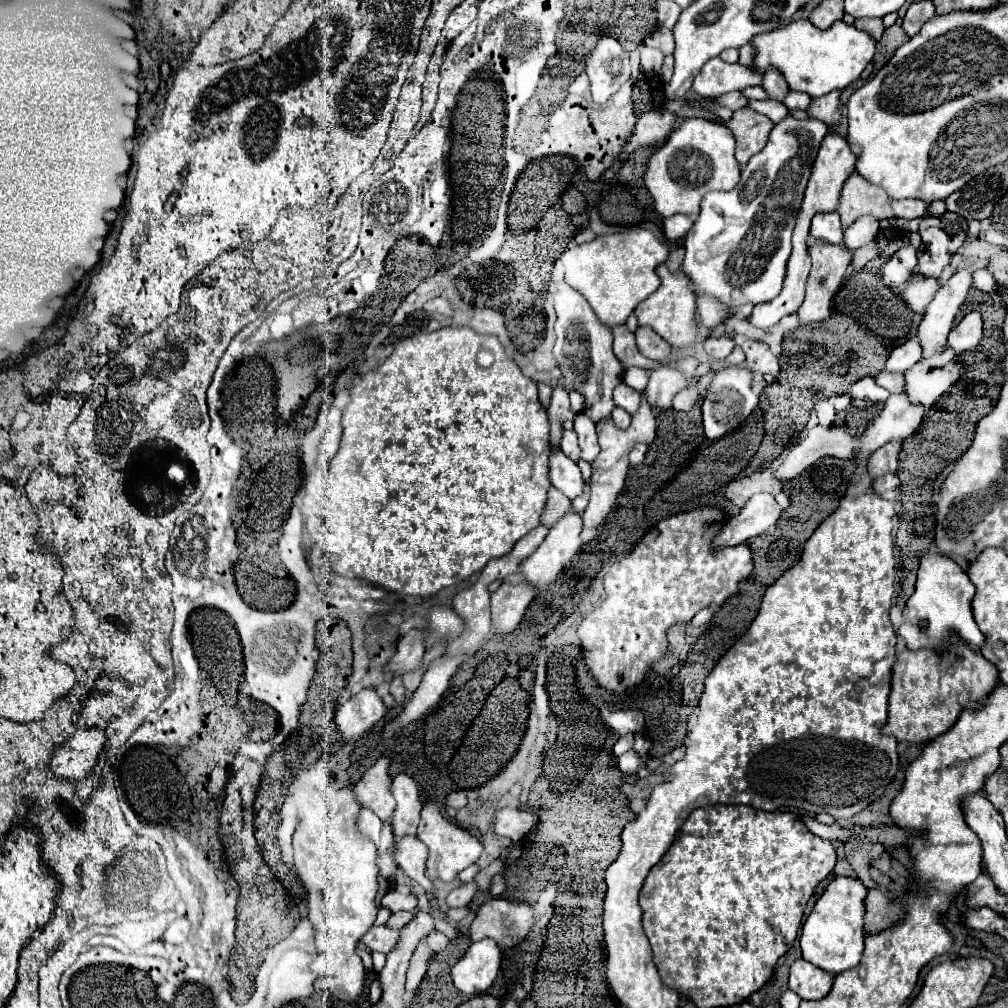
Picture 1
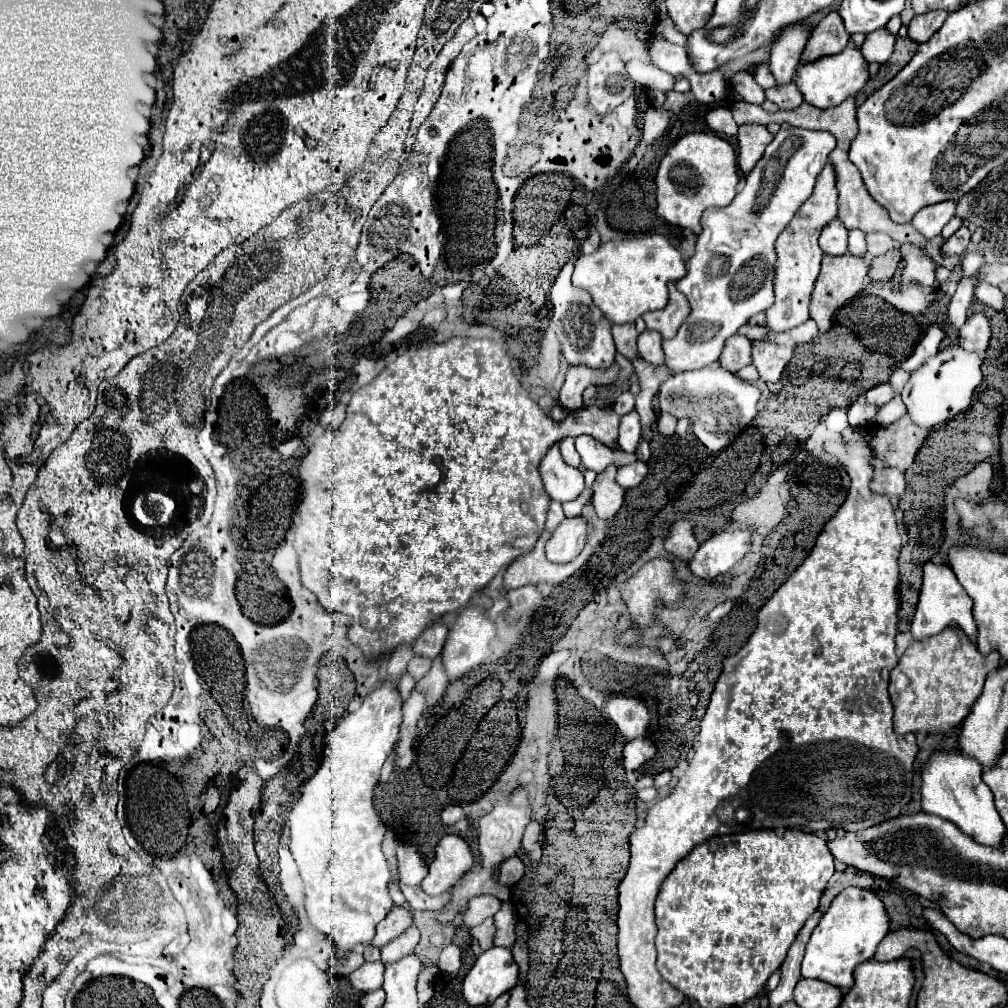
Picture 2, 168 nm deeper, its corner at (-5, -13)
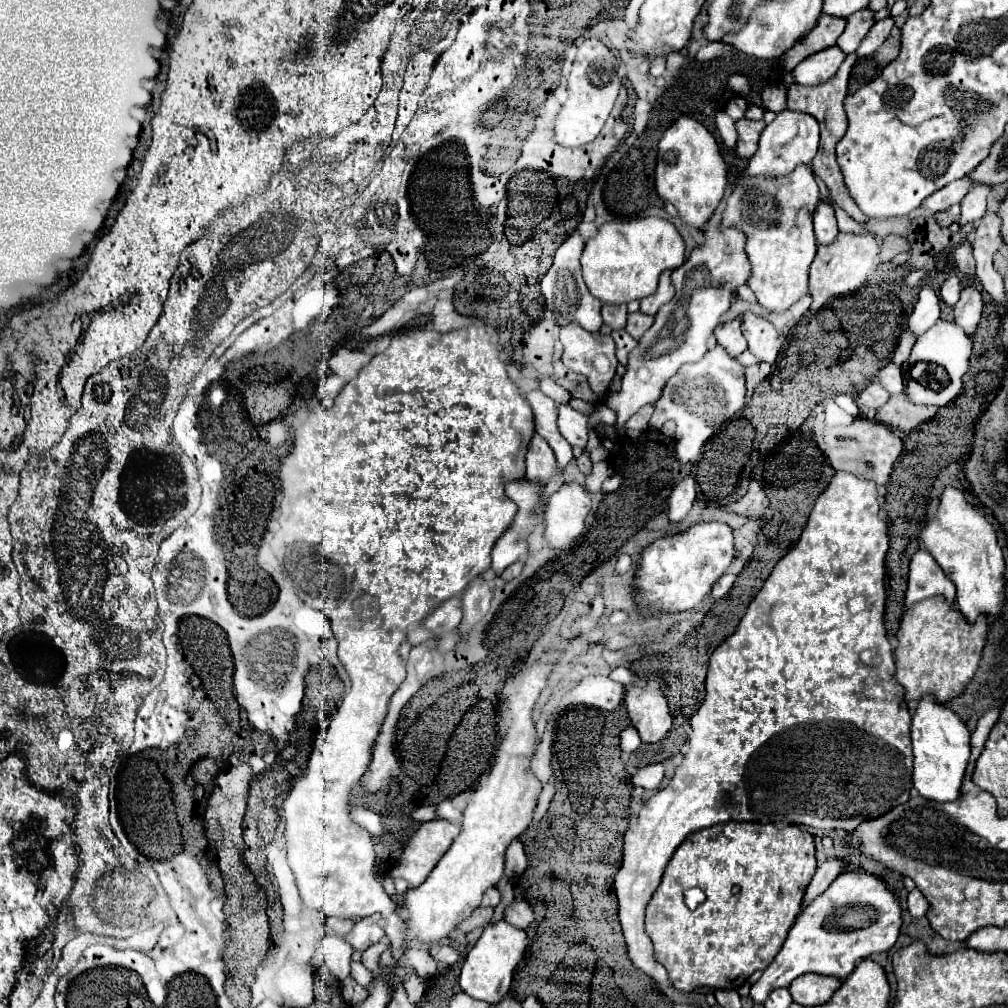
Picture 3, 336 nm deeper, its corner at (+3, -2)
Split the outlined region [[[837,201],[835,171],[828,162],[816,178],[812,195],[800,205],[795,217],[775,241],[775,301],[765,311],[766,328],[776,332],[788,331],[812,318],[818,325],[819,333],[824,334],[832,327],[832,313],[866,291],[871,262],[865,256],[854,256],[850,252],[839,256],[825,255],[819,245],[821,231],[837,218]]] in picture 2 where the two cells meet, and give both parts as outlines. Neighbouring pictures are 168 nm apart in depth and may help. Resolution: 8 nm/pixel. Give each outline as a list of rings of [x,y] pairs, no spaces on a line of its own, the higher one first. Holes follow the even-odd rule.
[[[828,162],[822,172],[816,178],[816,184],[812,195],[800,205],[795,217],[780,232],[775,241],[775,276],[773,278],[773,291],[775,301],[765,311],[766,328],[774,331],[788,331],[803,324],[810,318],[809,305],[811,293],[821,269],[821,261],[824,252],[819,245],[821,231],[832,219],[837,218],[838,190],[836,189],[836,177],[834,167]]]
[[[850,252],[839,256],[824,254],[809,305],[810,318],[816,321],[819,333],[824,334],[830,330],[832,327],[832,313],[836,309],[841,309],[852,298],[856,298],[856,296],[866,291],[868,287],[866,277],[869,278],[870,265],[871,262],[865,256],[854,256]]]

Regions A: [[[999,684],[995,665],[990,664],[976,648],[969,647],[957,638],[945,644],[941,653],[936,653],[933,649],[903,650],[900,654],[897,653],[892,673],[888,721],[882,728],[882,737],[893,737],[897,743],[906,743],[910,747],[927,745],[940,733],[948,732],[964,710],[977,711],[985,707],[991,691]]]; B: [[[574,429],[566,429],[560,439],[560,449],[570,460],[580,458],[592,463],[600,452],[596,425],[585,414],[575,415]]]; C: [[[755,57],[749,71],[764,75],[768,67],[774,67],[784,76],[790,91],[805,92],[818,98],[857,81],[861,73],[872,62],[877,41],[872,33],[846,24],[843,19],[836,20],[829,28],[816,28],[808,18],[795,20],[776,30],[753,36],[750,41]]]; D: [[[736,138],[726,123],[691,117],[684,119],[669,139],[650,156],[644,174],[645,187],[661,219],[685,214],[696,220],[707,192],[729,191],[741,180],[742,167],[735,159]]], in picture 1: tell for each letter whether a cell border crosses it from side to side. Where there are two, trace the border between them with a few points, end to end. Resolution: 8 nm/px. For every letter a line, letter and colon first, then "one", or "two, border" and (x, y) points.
A: one
B: two, border (574, 429), (577, 443), (580, 457)
C: one
D: one

